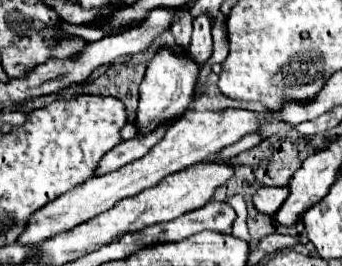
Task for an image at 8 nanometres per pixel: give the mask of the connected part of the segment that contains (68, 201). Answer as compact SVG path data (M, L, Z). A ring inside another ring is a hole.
M233 108L225 112L187 110L175 124L169 126L163 140L155 144L155 148L151 148L147 156L131 164L125 164L123 168L117 168L115 172L109 172L105 176L97 176L97 178L87 180L85 184L79 184L79 188L65 192L57 200L51 200L47 206L43 206L39 212L31 214L17 242L23 246L37 246L61 232L69 232L77 224L83 224L85 220L91 220L93 216L113 208L115 202L135 196L141 190L159 184L169 174L175 174L193 164L199 164L199 160L207 160L215 156L219 150L223 150L229 144L235 144L239 138L253 132L261 124L263 124L263 118L257 118L253 112L247 112L247 110L233 110Z

